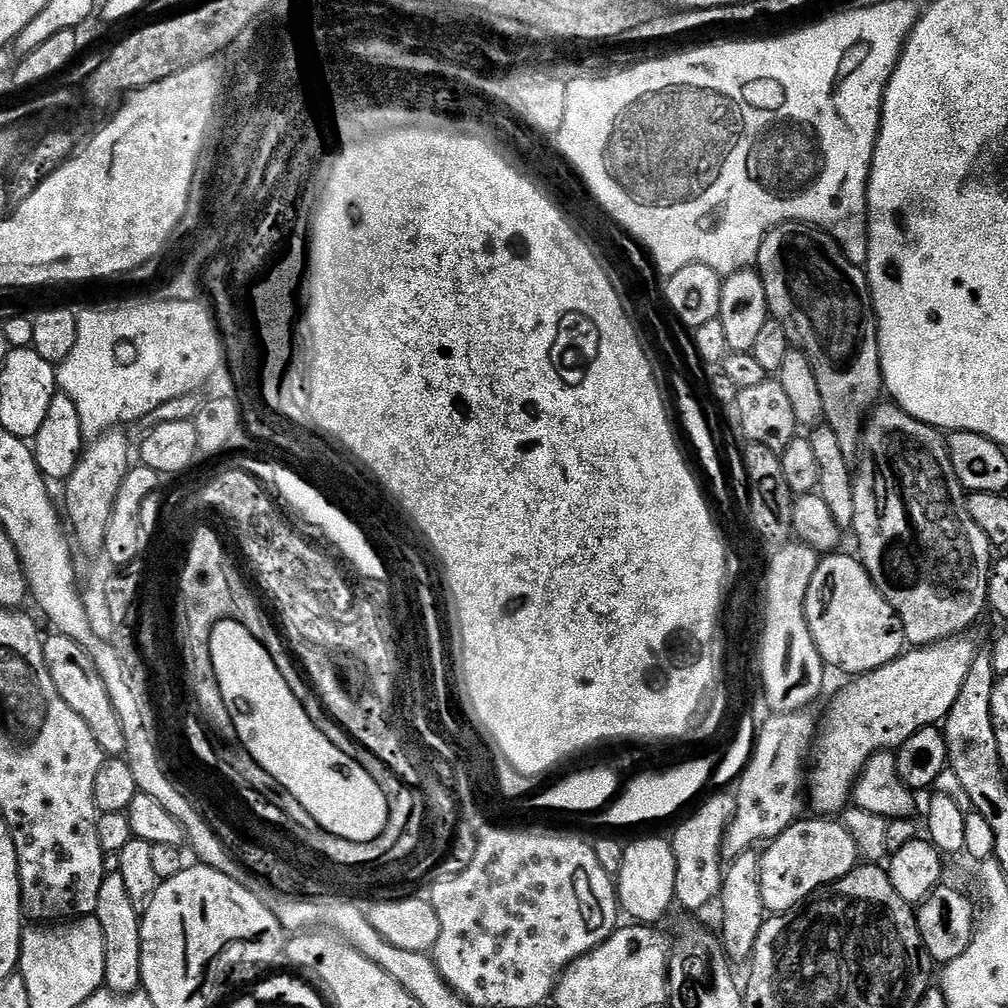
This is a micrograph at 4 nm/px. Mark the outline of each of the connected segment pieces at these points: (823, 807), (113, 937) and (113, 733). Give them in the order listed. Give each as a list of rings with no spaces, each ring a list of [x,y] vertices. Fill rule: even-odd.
[[[961,634],[926,648],[912,648],[867,676],[847,681],[824,720],[822,716],[822,727],[814,744],[816,769],[810,772],[812,808],[816,811],[813,813],[835,817],[835,812],[850,804],[854,785],[873,756],[898,750],[919,728],[939,725],[947,718],[978,651],[978,645],[968,638]]]
[[[119,874],[105,875],[102,890],[98,890],[96,921],[102,926],[102,938],[106,950],[104,988],[117,996],[129,995],[141,987],[142,946],[140,945],[141,913],[134,906],[130,894],[126,894],[126,882]]]
[[[52,634],[52,637],[43,641],[44,661],[46,670],[58,690],[58,694],[90,726],[98,746],[103,750],[105,757],[120,758],[124,756],[126,738],[120,725],[120,720],[116,716],[116,711],[112,705],[110,694],[104,686],[104,680],[100,677],[100,672],[96,669],[96,664],[88,657],[84,648],[78,646],[69,636]]]

